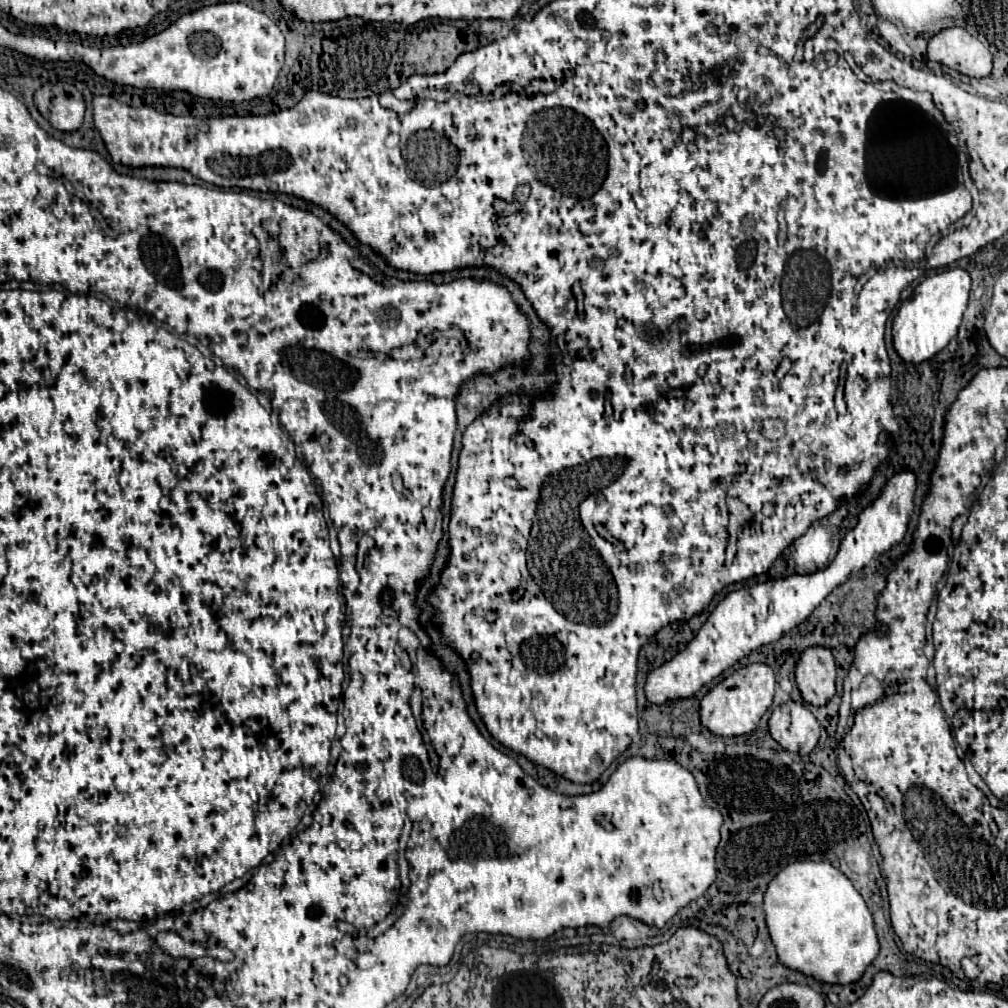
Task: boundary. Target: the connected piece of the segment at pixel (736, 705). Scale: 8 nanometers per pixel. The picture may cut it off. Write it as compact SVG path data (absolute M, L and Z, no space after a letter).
M749 664L749 666L733 672L723 682L715 684L715 688L711 688L703 696L701 708L699 708L701 724L703 724L703 728L707 728L711 734L717 734L717 736L749 734L757 728L763 714L771 708L773 694L775 694L773 670L767 664Z

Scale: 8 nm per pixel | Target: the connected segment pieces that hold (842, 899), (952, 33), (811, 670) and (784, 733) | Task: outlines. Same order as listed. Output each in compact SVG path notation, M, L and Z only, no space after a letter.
M795 862L781 870L765 892L765 918L779 962L805 976L813 976L819 982L843 986L853 984L863 976L865 968L879 952L873 916L865 900L855 890L851 880L829 862Z
M947 28L935 34L927 46L927 58L961 74L983 78L991 74L991 52L965 28Z
M813 646L807 648L795 668L797 686L807 704L825 706L835 696L837 668L831 650Z
M785 702L773 708L769 732L785 750L807 756L817 746L821 728L809 708L797 702Z

